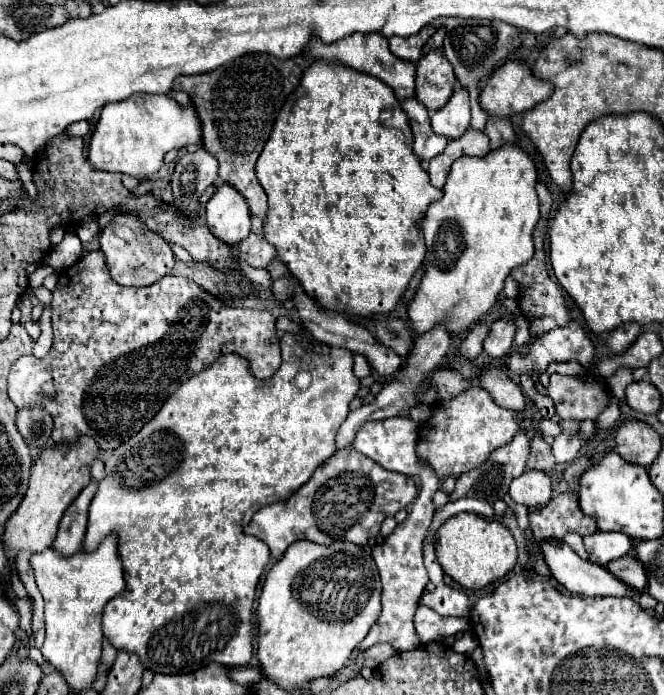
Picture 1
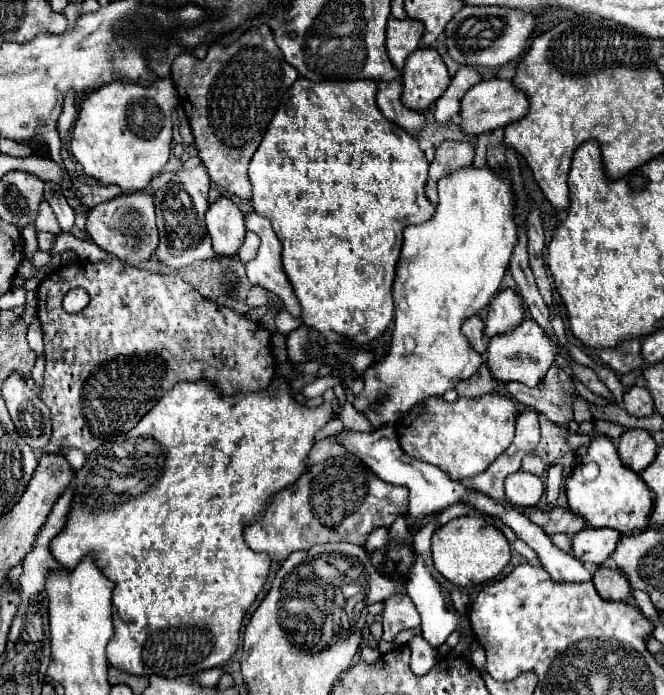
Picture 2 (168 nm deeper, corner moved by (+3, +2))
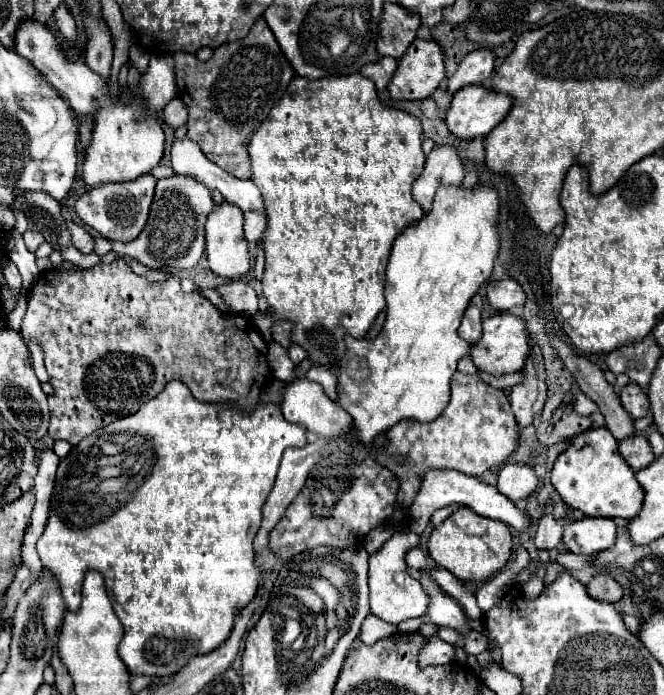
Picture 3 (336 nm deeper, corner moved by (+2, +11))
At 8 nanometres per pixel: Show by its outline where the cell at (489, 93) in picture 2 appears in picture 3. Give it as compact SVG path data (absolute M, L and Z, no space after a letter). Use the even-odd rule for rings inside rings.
M465 86L453 96L451 108L445 114L445 122L447 122L449 130L459 138L487 136L509 114L511 106L513 106L513 98L509 94L493 92L485 86Z

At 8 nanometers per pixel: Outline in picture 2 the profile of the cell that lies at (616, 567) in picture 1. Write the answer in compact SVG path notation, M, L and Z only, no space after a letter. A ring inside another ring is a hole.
M598 567L592 583L600 597L606 601L624 601L630 595L630 583L626 575L622 575L614 567Z

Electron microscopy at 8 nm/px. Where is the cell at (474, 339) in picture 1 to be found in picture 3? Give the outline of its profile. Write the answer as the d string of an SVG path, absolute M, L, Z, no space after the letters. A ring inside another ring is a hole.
M475 294L459 326L459 336L467 340L469 344L475 344L481 340L481 334L483 334L481 332L481 308L483 308L483 300L479 294Z

